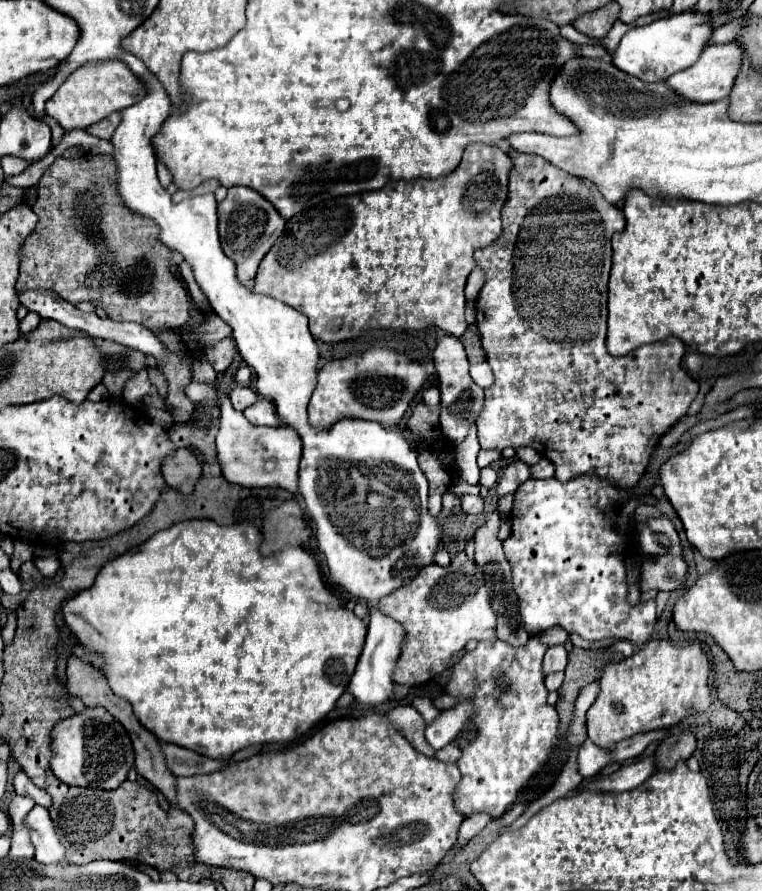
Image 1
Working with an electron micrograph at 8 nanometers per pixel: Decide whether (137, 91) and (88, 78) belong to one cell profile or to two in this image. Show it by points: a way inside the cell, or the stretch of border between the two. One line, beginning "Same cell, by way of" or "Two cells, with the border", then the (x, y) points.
Same cell, by way of (116, 70)

